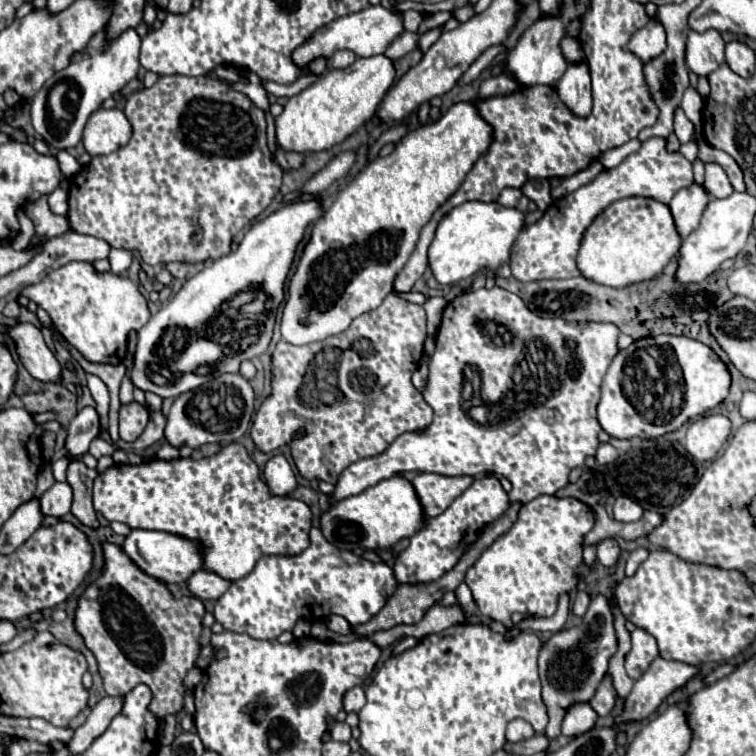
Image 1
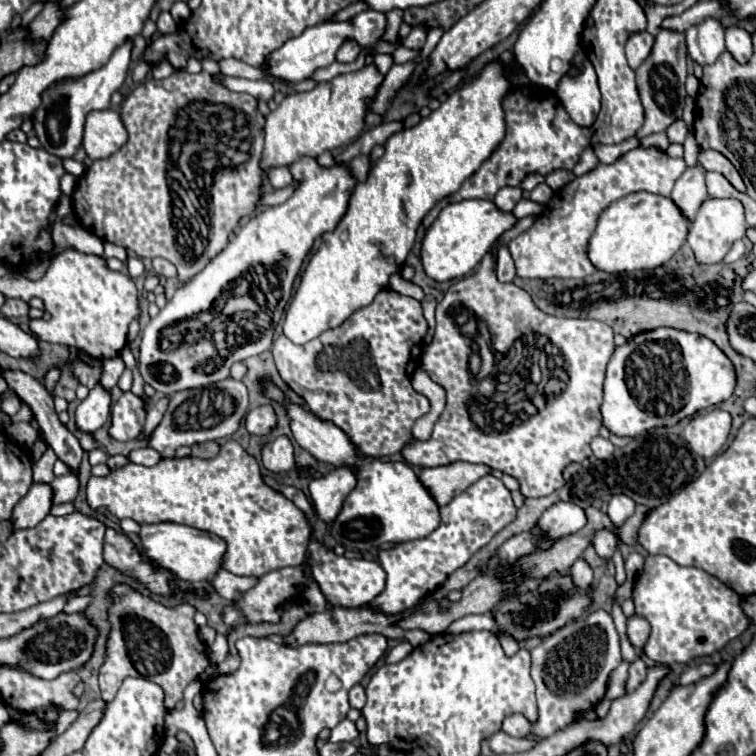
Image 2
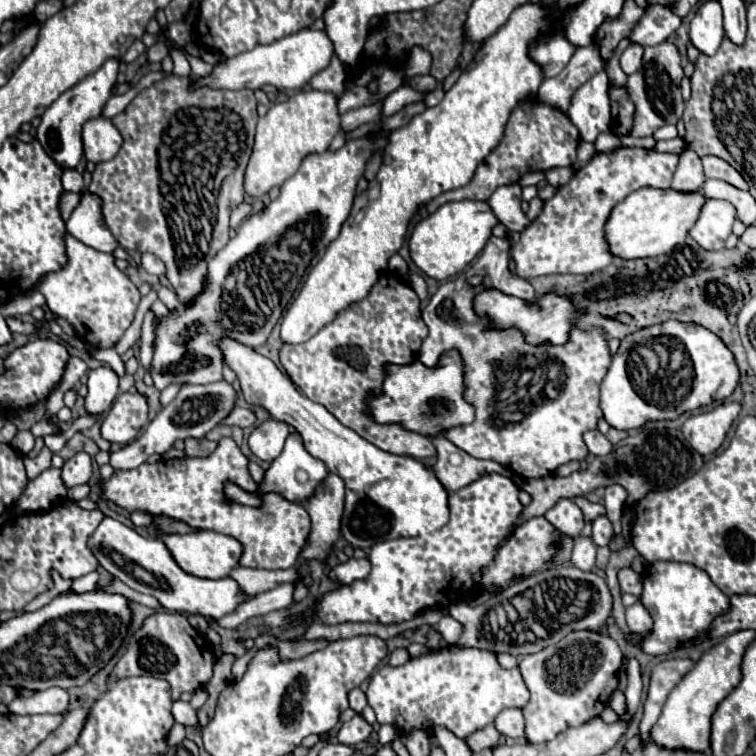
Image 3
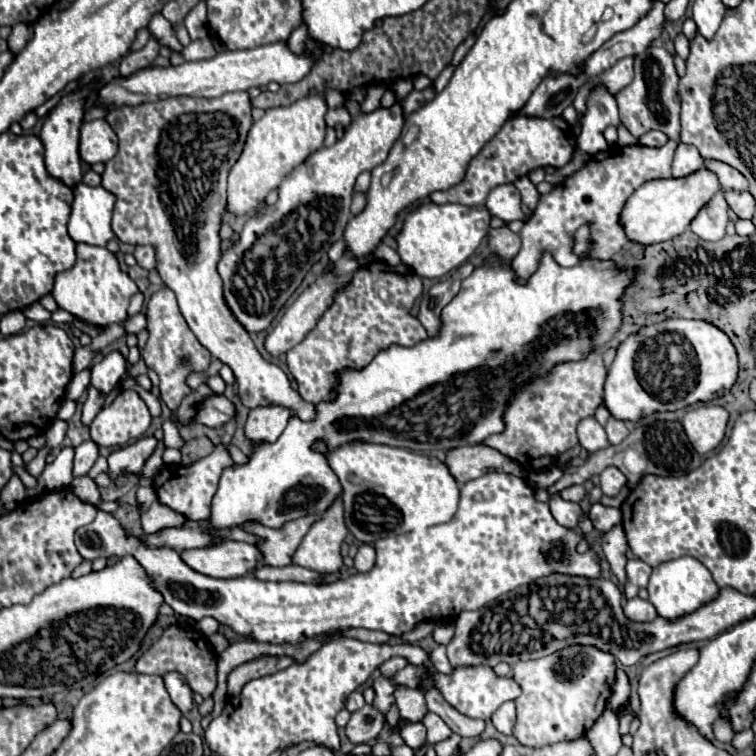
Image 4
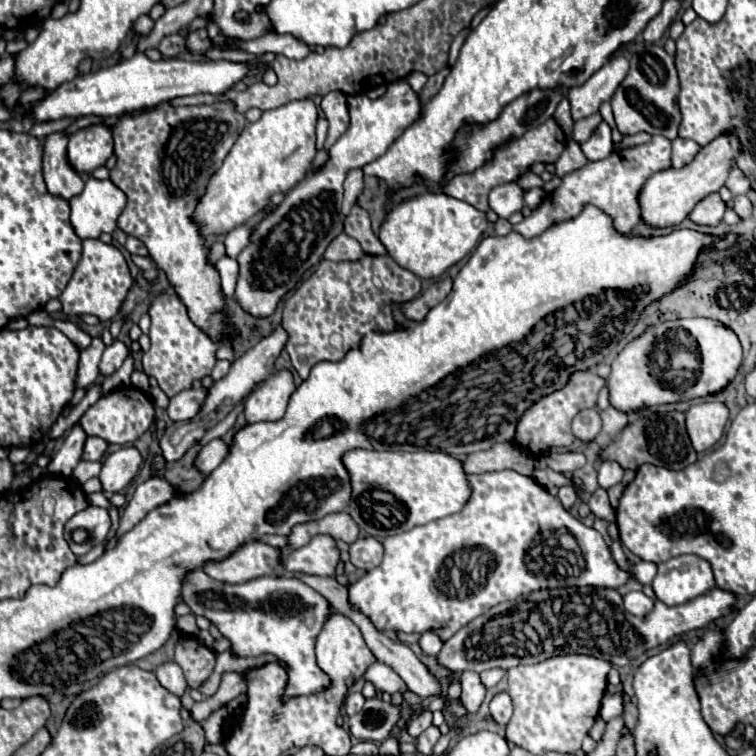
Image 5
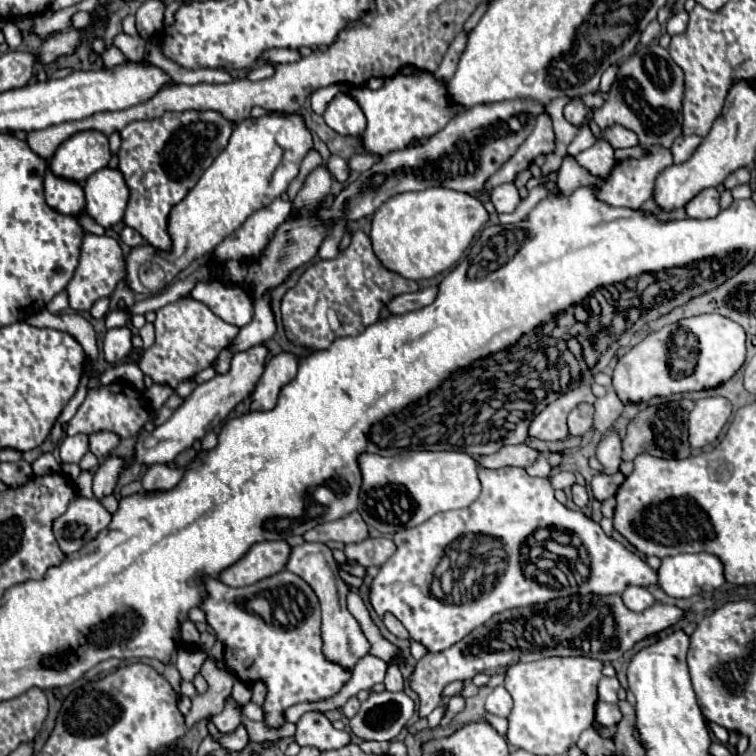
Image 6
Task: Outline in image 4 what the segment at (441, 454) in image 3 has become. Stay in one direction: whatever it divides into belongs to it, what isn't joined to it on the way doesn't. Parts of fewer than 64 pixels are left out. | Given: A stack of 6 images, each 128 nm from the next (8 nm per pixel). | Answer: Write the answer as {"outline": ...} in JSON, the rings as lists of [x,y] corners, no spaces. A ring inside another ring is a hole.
{"outline":[[[484,444],[476,446],[462,446],[456,450],[450,450],[446,454],[446,464],[452,472],[452,476],[458,482],[468,482],[478,478],[480,474],[486,474],[488,470],[500,470],[514,476],[524,476],[524,468],[516,464],[516,460],[504,456],[502,452],[496,452],[494,448],[488,448]]]}

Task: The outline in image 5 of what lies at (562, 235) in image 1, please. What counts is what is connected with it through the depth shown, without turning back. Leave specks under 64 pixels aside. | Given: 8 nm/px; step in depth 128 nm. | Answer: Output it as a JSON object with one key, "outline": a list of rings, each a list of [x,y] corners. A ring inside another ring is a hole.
{"outline":[[[654,136],[648,144],[642,144],[642,146],[612,152],[608,158],[600,162],[588,162],[586,166],[568,172],[562,178],[560,188],[548,194],[544,202],[536,210],[532,210],[528,218],[524,218],[520,224],[514,226],[514,230],[520,232],[524,238],[534,238],[542,234],[550,224],[564,222],[578,216],[584,204],[594,204],[614,218],[616,230],[620,230],[622,234],[628,234],[640,222],[638,194],[644,182],[652,174],[656,174],[658,170],[666,170],[668,166],[670,166],[670,140],[664,136]]]}

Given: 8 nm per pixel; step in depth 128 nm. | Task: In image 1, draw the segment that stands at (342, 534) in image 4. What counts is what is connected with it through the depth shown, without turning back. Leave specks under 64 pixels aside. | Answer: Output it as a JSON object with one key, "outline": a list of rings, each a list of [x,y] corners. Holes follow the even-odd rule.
{"outline":[[[494,286],[494,288],[480,288],[480,290],[464,290],[460,296],[456,296],[452,302],[448,302],[448,306],[444,308],[442,312],[442,324],[440,324],[440,330],[438,330],[438,338],[436,338],[436,350],[434,350],[434,362],[430,360],[430,376],[428,376],[428,386],[426,390],[422,392],[426,402],[434,408],[434,422],[426,428],[424,434],[416,434],[416,432],[406,432],[402,436],[398,436],[386,452],[378,454],[378,456],[372,456],[372,458],[364,458],[364,460],[358,460],[354,464],[350,464],[338,478],[336,486],[334,486],[334,492],[328,494],[328,498],[332,502],[338,502],[342,498],[348,498],[348,496],[354,496],[354,494],[360,494],[364,492],[366,488],[378,484],[380,480],[386,480],[394,474],[402,474],[402,472],[438,472],[438,474],[444,474],[444,476],[462,476],[462,474],[468,474],[468,476],[474,476],[474,474],[480,474],[480,472],[486,472],[486,470],[492,470],[504,478],[508,478],[512,482],[512,492],[508,494],[510,496],[510,502],[530,502],[542,494],[554,494],[556,490],[564,488],[568,484],[568,472],[576,466],[582,466],[586,456],[594,456],[596,454],[596,448],[598,448],[598,432],[602,430],[600,424],[598,424],[598,418],[596,418],[596,404],[600,400],[600,384],[602,384],[602,378],[612,362],[612,358],[618,354],[618,346],[616,346],[616,340],[618,340],[618,334],[620,330],[614,326],[614,324],[592,324],[592,322],[566,322],[566,320],[560,320],[560,318],[540,318],[536,316],[534,312],[528,310],[528,306],[524,304],[524,300],[520,300],[518,294],[512,294],[500,286]],[[486,320],[494,320],[496,324],[508,328],[508,332],[512,334],[512,342],[510,344],[504,344],[502,348],[496,348],[490,344],[488,336],[482,334],[482,322]],[[466,368],[472,368],[478,370],[478,376],[480,376],[480,392],[476,394],[476,388],[474,388],[474,380],[470,380],[470,376],[466,374]],[[478,396],[482,400],[482,406],[486,410],[486,418],[478,418]]]}

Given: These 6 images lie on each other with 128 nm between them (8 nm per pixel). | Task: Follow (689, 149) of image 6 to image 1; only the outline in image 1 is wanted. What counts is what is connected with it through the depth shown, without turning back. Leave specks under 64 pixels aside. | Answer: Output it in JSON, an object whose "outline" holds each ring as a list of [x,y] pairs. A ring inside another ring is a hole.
{"outline":[[[696,182],[690,184],[688,188],[680,188],[680,192],[676,192],[676,196],[672,198],[672,202],[668,206],[672,210],[676,228],[682,238],[686,238],[700,224],[702,212],[708,202],[710,202],[710,194],[706,192],[704,186],[700,186]]]}

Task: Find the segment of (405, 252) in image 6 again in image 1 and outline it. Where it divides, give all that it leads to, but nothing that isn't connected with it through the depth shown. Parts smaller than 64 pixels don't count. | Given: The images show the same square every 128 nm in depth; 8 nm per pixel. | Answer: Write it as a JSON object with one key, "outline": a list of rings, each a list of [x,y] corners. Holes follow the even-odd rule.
{"outline":[[[464,202],[456,208],[452,208],[438,224],[434,240],[428,248],[428,264],[432,268],[434,278],[440,284],[456,284],[460,280],[466,280],[470,276],[474,276],[476,272],[480,272],[482,268],[490,268],[496,270],[498,266],[506,264],[510,260],[510,248],[514,244],[514,240],[518,238],[520,230],[524,228],[524,214],[516,208],[504,208],[498,202]]]}

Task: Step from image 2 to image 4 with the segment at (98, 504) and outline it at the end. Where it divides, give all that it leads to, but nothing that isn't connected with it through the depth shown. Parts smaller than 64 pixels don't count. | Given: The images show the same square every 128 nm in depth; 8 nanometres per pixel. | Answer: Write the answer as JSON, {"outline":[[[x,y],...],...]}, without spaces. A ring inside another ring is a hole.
{"outline":[[[224,444],[216,446],[214,452],[198,462],[194,462],[190,468],[180,468],[180,466],[166,466],[156,478],[154,478],[154,488],[162,504],[170,506],[172,510],[180,512],[182,516],[190,520],[206,520],[210,516],[210,500],[216,492],[218,478],[224,468],[232,466],[232,458],[226,450]],[[302,516],[298,520],[288,522],[284,528],[280,530],[272,530],[272,528],[264,528],[262,524],[256,522],[248,522],[244,524],[244,530],[258,534],[264,542],[258,544],[260,552],[262,552],[262,564],[268,566],[288,566],[292,562],[292,556],[296,552],[296,548],[300,546],[302,538],[306,536],[306,532],[310,530],[310,526],[318,520],[318,516]]]}

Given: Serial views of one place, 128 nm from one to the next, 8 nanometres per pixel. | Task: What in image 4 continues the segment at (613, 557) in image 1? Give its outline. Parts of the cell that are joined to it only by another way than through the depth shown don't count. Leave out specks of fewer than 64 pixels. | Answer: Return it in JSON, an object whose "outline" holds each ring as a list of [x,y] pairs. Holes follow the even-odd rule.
{"outline":[[[596,502],[590,506],[590,520],[598,532],[608,532],[610,528],[614,528],[622,522],[622,516],[620,516],[618,508],[608,508],[608,506],[602,506],[600,502]]]}

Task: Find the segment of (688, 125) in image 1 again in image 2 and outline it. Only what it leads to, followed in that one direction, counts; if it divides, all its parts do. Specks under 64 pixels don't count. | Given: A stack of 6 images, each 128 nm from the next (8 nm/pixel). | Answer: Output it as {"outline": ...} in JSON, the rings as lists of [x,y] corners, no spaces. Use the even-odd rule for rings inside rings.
{"outline":[[[676,120],[674,124],[668,126],[666,136],[668,136],[670,142],[678,142],[678,144],[682,144],[684,138],[686,138],[686,132],[688,132],[688,126],[686,126],[682,120]]]}

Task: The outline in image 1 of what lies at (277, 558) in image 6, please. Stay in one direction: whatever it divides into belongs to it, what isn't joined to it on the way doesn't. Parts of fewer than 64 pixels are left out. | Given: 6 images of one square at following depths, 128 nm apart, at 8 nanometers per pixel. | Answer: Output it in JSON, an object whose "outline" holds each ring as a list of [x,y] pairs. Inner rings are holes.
{"outline":[[[132,530],[132,534],[124,542],[124,552],[140,570],[162,582],[180,584],[186,582],[194,572],[202,570],[202,544],[196,544],[196,540],[188,540],[170,532]]]}

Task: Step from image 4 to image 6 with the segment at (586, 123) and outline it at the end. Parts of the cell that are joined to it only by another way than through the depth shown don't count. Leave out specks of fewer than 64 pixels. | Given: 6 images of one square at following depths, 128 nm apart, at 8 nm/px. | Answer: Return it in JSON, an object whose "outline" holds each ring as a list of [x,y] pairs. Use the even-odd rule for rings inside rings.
{"outline":[[[596,140],[596,144],[576,156],[576,162],[596,178],[608,178],[614,168],[614,148],[606,140]]]}

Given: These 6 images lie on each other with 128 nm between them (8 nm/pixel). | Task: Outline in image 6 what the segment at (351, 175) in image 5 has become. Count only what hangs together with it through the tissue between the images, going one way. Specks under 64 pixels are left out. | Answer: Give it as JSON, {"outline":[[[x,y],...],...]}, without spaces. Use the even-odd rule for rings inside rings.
{"outline":[[[330,156],[328,158],[328,170],[344,184],[346,178],[348,178],[348,166],[346,166],[346,160],[340,158],[340,156]],[[338,220],[336,228],[332,230],[332,234],[322,240],[320,250],[318,250],[318,256],[320,256],[322,260],[332,260],[332,258],[338,256],[338,242],[340,242],[340,238],[342,238],[342,234],[344,234],[344,226],[346,226],[346,222],[344,222],[344,220]]]}

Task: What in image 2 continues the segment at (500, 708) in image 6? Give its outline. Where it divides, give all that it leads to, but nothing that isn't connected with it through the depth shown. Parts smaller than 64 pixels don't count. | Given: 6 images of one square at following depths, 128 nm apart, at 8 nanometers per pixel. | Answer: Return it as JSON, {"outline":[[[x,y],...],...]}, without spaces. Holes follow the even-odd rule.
{"outline":[[[512,714],[512,716],[506,716],[504,722],[502,722],[502,730],[510,736],[516,736],[516,738],[526,738],[530,736],[530,728],[532,724],[520,716],[520,714]]]}

